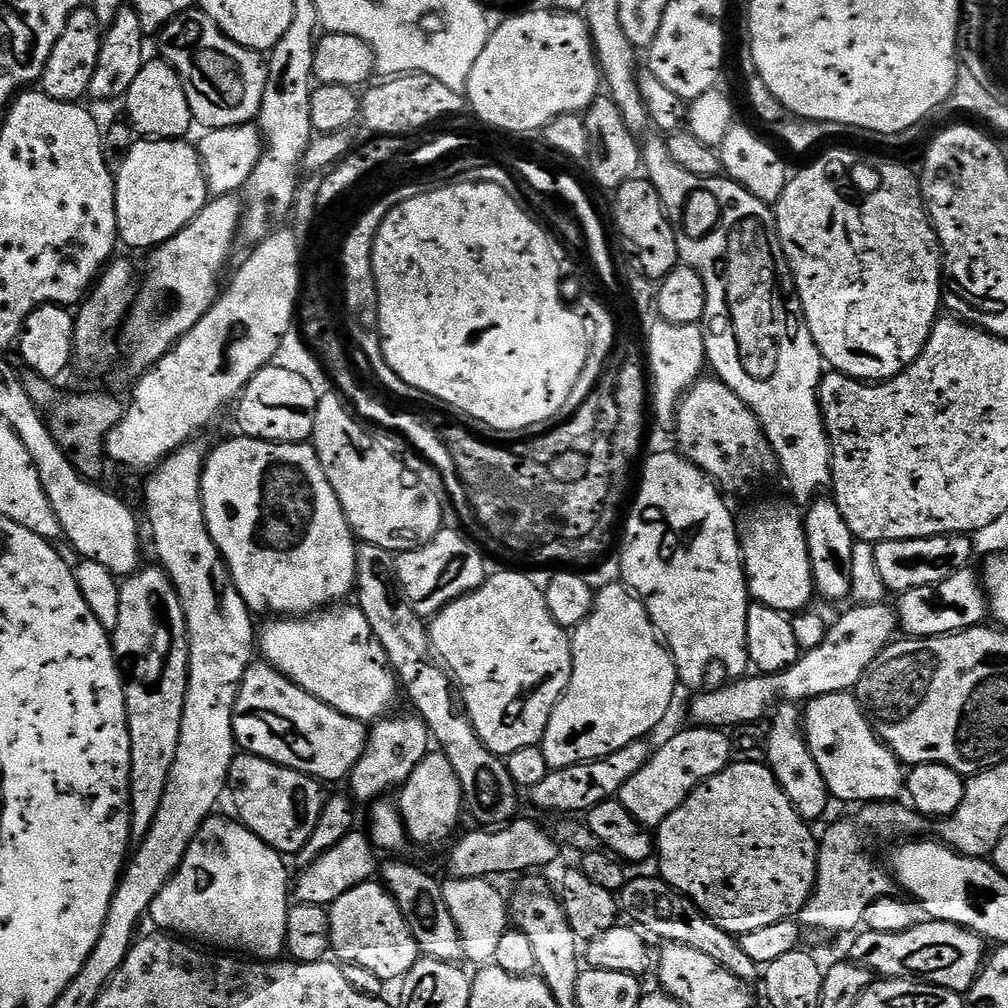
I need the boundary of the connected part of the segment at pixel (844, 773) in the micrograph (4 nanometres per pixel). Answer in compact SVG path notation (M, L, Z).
M835 692L807 701L802 712L802 727L810 754L814 754L814 762L818 762L818 770L822 770L822 778L826 778L828 791L835 799L837 796L840 800L859 805L861 802L892 802L899 797L896 796L899 792L901 795L906 784L905 769L896 755L873 732L852 692Z

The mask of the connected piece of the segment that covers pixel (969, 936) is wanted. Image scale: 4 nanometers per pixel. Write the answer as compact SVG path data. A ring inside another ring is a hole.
M925 919L910 930L902 930L898 934L864 930L856 938L850 953L852 963L862 965L877 977L915 980L961 994L967 994L972 989L972 984L980 977L980 970L986 963L986 941L983 936L969 928L941 920Z

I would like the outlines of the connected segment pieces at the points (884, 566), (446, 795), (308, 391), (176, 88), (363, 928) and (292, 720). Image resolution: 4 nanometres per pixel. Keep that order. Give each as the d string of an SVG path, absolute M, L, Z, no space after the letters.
M967 535L931 536L921 540L881 540L875 545L874 562L878 562L878 574L882 574L882 582L889 593L899 594L915 588L931 588L932 585L950 578L960 568L969 567L968 559L972 556L972 544Z
M429 751L428 756L414 766L414 774L410 774L408 781L399 789L398 807L413 845L440 844L457 835L460 812L465 811L464 795L458 774L454 774L454 766L450 766L443 751Z
M269 366L258 370L254 378L238 397L236 408L236 424L243 435L249 436L251 440L267 440L269 444L303 444L311 441L314 430L314 414L316 413L316 401L318 391L300 372L292 368L276 368Z
M163 58L149 59L141 67L141 72L130 86L126 95L128 116L133 129L141 137L158 140L174 140L187 137L188 131L194 128L190 102L186 102L186 90L180 76L172 69L171 64Z
M369 882L359 884L354 890L342 894L328 908L328 925L330 926L330 938L332 939L331 951L336 952L335 959L344 964L357 964L366 966L366 970L374 970L378 978L386 982L392 980L399 981L401 978L416 965L416 961L421 959L422 953L402 910L394 902L387 888L380 882Z
M253 662L248 667L246 674L244 675L244 681L240 683L240 693L236 699L236 709L232 715L232 733L236 736L237 745L249 756L260 756L263 760L269 760L275 764L281 764L287 768L293 768L299 772L305 772L308 776L311 776L321 782L327 782L327 780L340 780L351 776L352 768L360 761L362 754L364 753L364 747L368 741L369 729L365 727L363 723L354 718L350 718L346 714L342 714L338 710L334 710L330 706L326 706L326 702L322 702L318 698L314 698L306 690L302 690L302 686L298 686L290 678L286 678L277 668L273 668L271 664L267 662Z

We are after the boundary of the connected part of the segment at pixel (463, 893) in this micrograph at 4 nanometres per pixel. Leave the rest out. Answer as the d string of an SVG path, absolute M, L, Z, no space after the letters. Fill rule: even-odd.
M448 878L442 884L446 906L450 910L450 918L454 918L454 926L458 926L467 963L476 964L475 966L488 966L493 963L494 954L502 943L502 934L510 927L509 901L492 884L495 883L491 879L474 878Z

